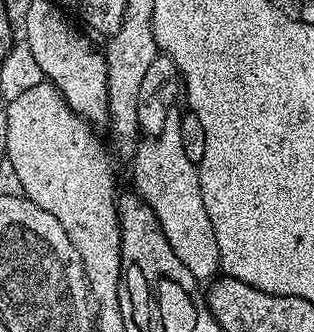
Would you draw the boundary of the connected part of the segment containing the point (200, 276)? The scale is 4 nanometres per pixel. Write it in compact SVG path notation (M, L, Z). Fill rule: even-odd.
M173 112L166 116L166 128L155 136L143 139L144 143L136 150L132 158L132 178L136 181L135 193L158 216L174 256L190 270L198 280L212 280L220 270L218 240L214 240L214 228L210 216L206 216L206 204L202 204L200 171L197 163L191 162L182 152L181 115Z

